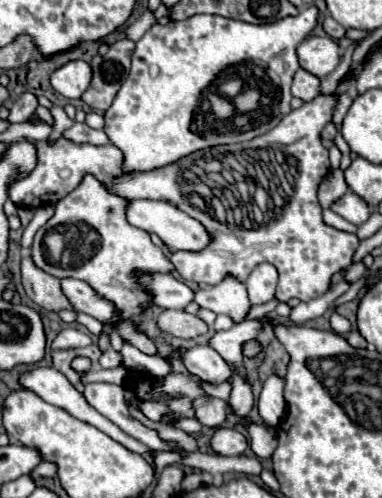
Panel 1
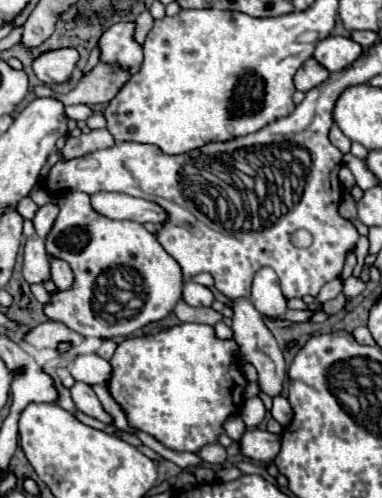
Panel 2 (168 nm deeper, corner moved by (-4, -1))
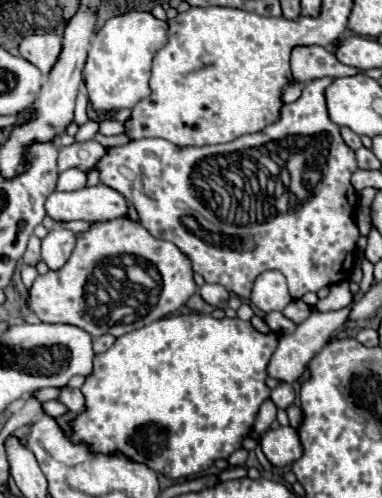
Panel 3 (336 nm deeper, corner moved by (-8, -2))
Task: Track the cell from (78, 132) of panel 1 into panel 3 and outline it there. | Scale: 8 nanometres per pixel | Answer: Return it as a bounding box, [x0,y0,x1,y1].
[58,140,106,170]

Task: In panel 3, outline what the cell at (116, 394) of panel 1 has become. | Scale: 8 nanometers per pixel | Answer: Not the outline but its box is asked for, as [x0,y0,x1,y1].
[58,386,84,414]

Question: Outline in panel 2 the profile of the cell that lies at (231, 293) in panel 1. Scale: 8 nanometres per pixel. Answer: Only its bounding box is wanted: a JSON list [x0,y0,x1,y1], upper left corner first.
[230,299,286,397]

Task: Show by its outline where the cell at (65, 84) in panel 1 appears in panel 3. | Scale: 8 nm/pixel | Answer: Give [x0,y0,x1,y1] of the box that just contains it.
[18,34,62,74]

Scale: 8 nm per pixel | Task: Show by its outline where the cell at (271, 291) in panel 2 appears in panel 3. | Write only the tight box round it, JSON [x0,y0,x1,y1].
[250,270,292,312]

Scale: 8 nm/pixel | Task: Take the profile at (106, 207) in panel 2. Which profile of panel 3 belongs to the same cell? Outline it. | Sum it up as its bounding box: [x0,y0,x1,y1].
[46,184,128,222]

